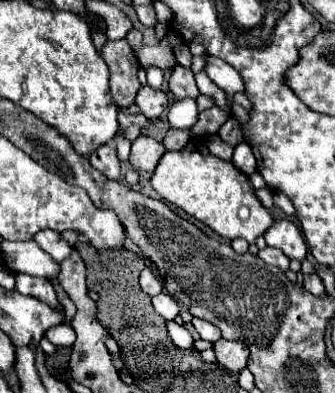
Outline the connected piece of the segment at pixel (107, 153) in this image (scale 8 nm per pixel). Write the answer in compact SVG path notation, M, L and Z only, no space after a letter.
M101 145L97 151L91 153L91 165L101 171L103 175L107 175L107 179L119 179L119 159L117 153L111 145Z

